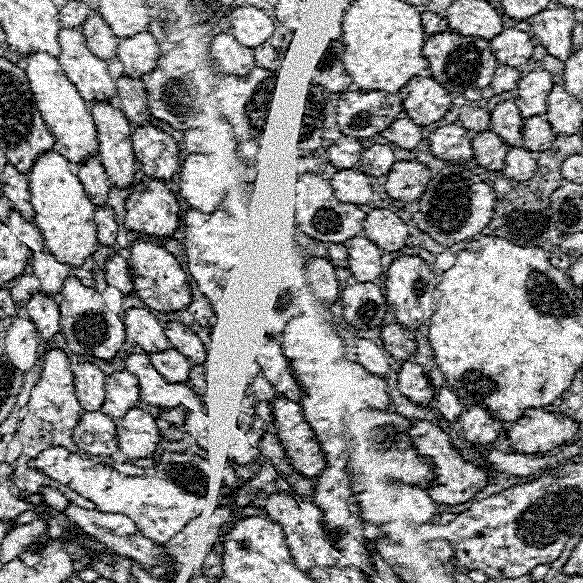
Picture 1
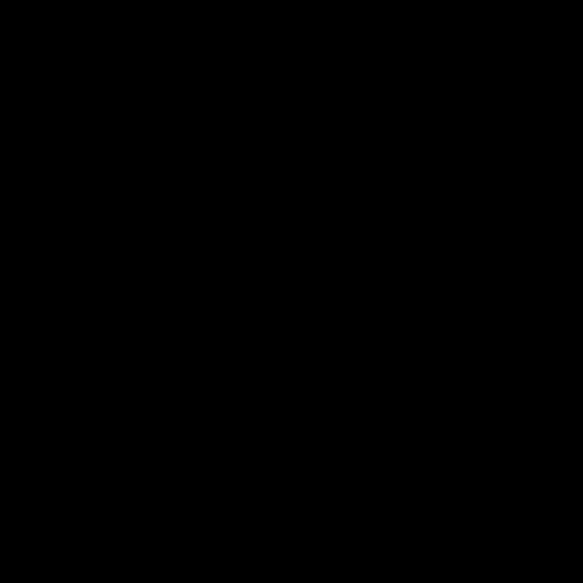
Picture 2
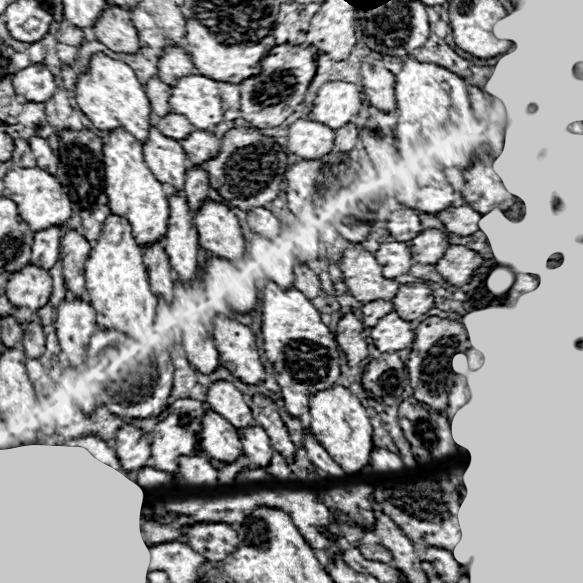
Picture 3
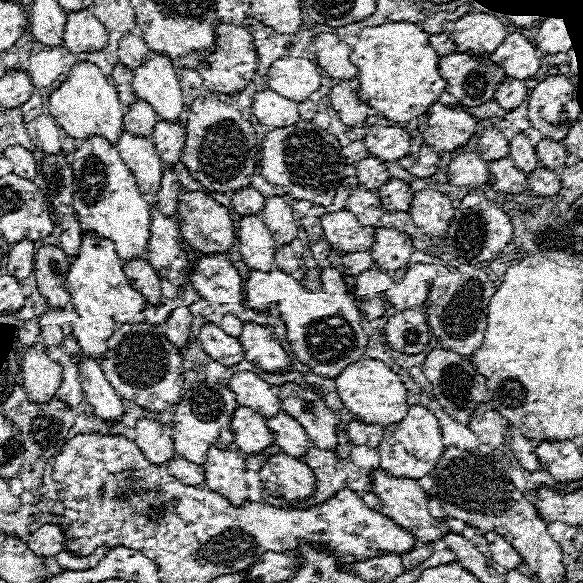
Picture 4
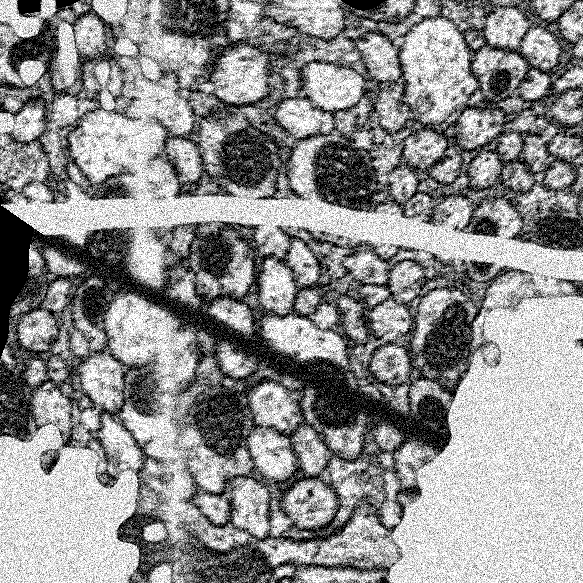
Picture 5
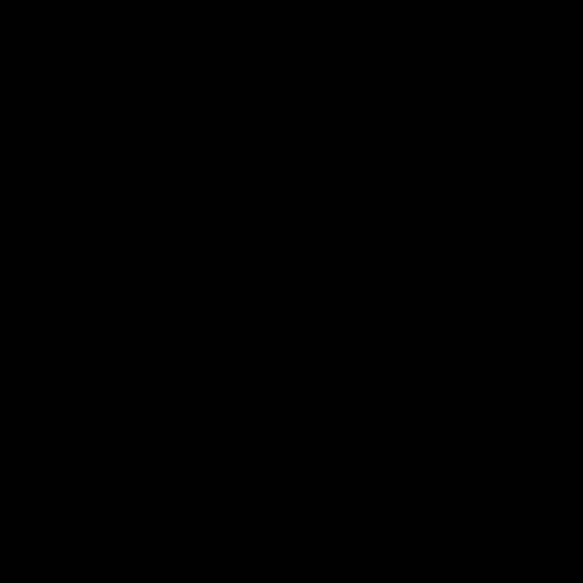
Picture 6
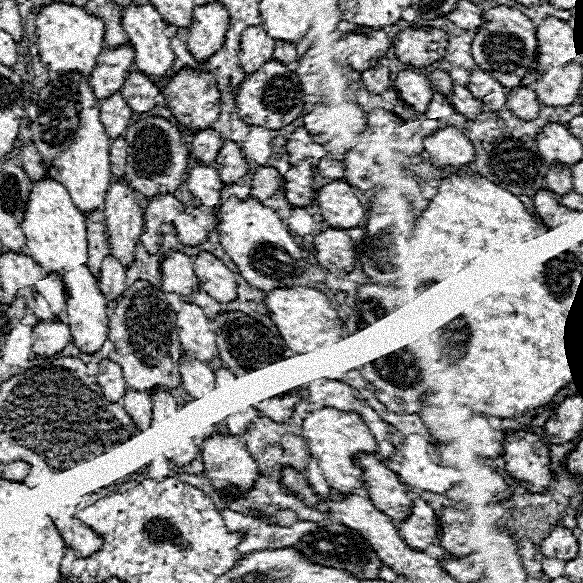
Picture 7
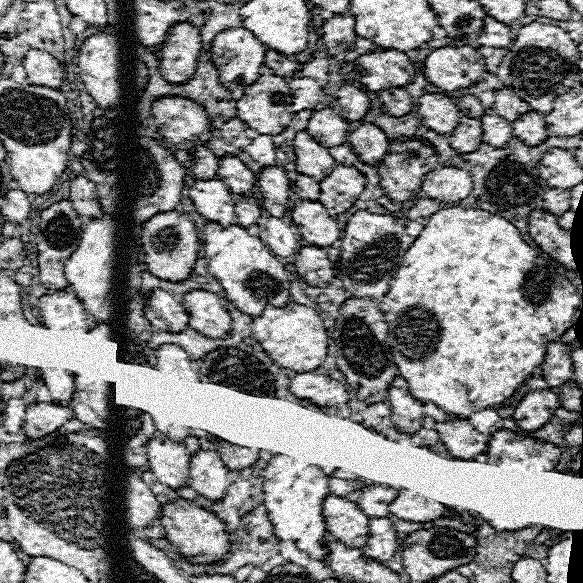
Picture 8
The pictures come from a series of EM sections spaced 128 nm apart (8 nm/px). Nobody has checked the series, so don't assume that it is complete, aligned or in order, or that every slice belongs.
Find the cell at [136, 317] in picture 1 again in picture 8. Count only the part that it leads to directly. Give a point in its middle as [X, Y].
[174, 369]

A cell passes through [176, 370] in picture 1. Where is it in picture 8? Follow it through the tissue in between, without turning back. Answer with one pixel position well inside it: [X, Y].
[209, 478]

